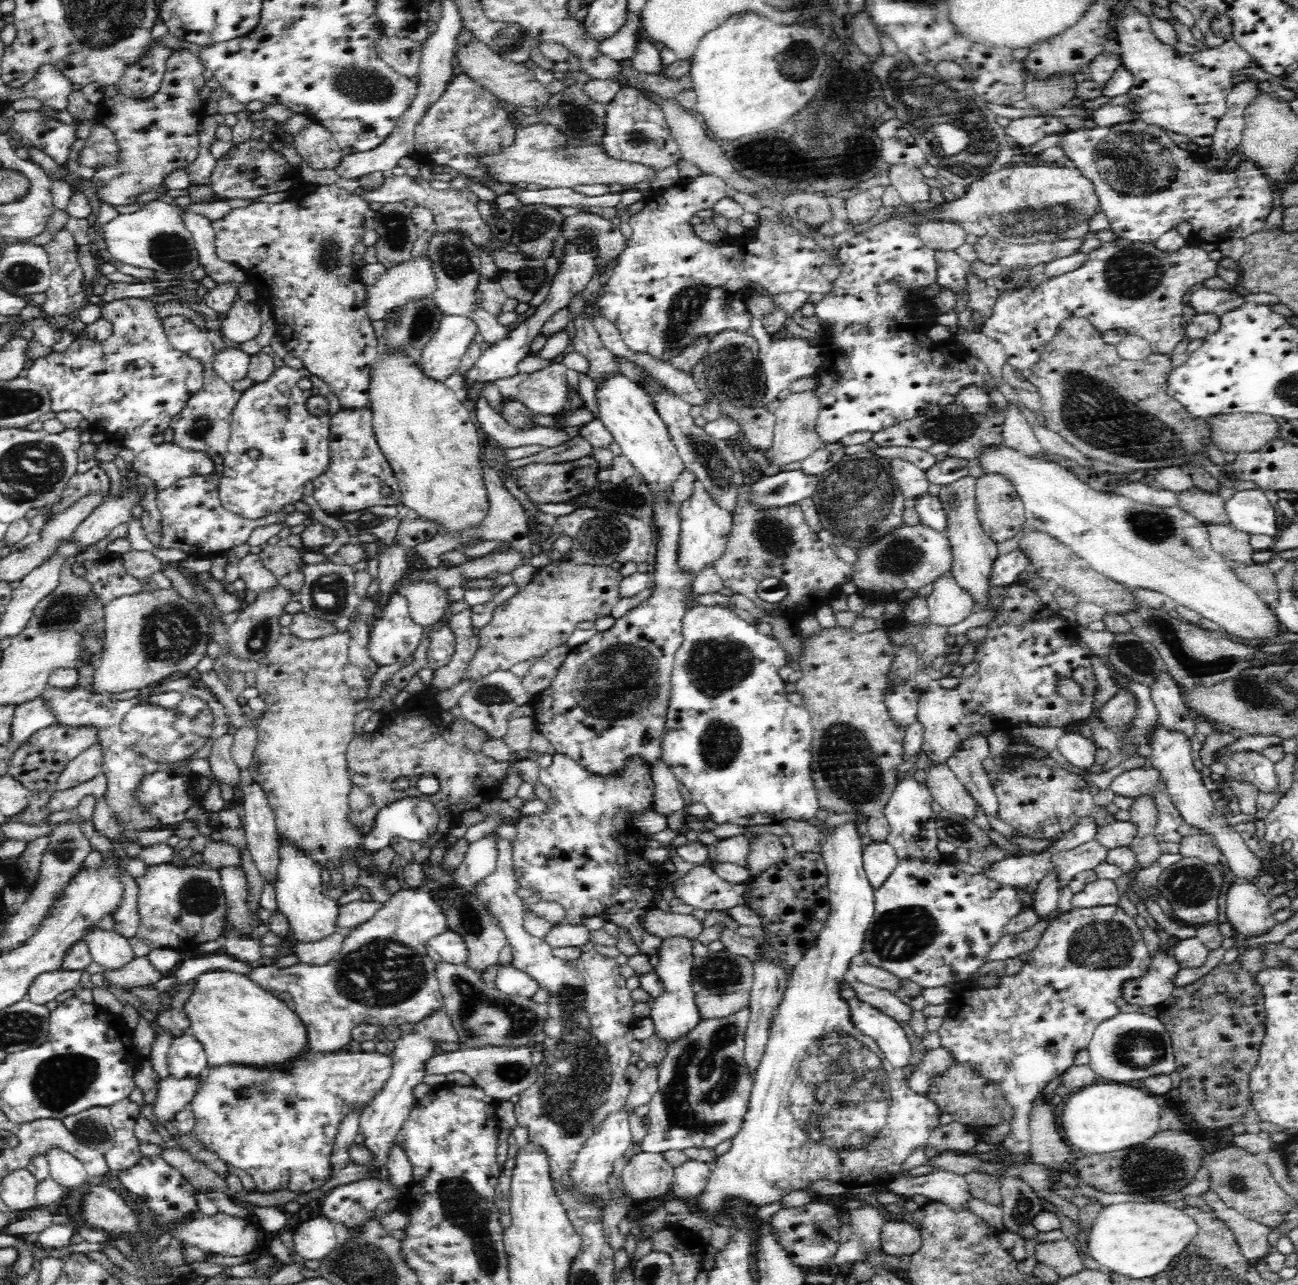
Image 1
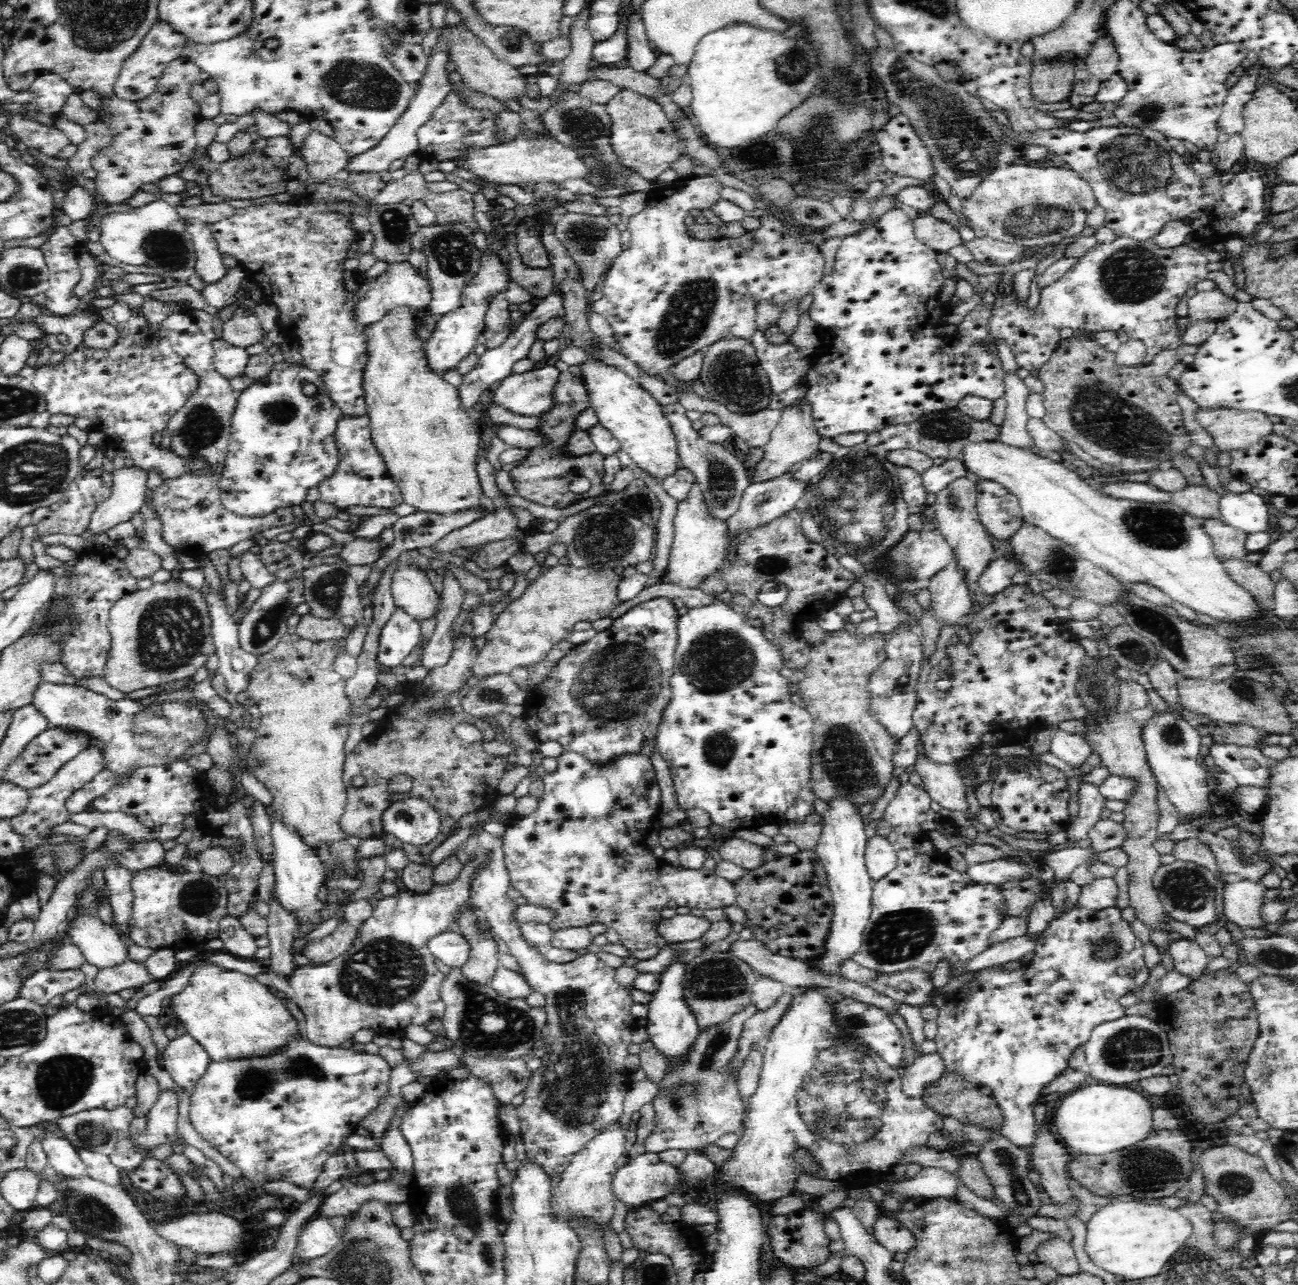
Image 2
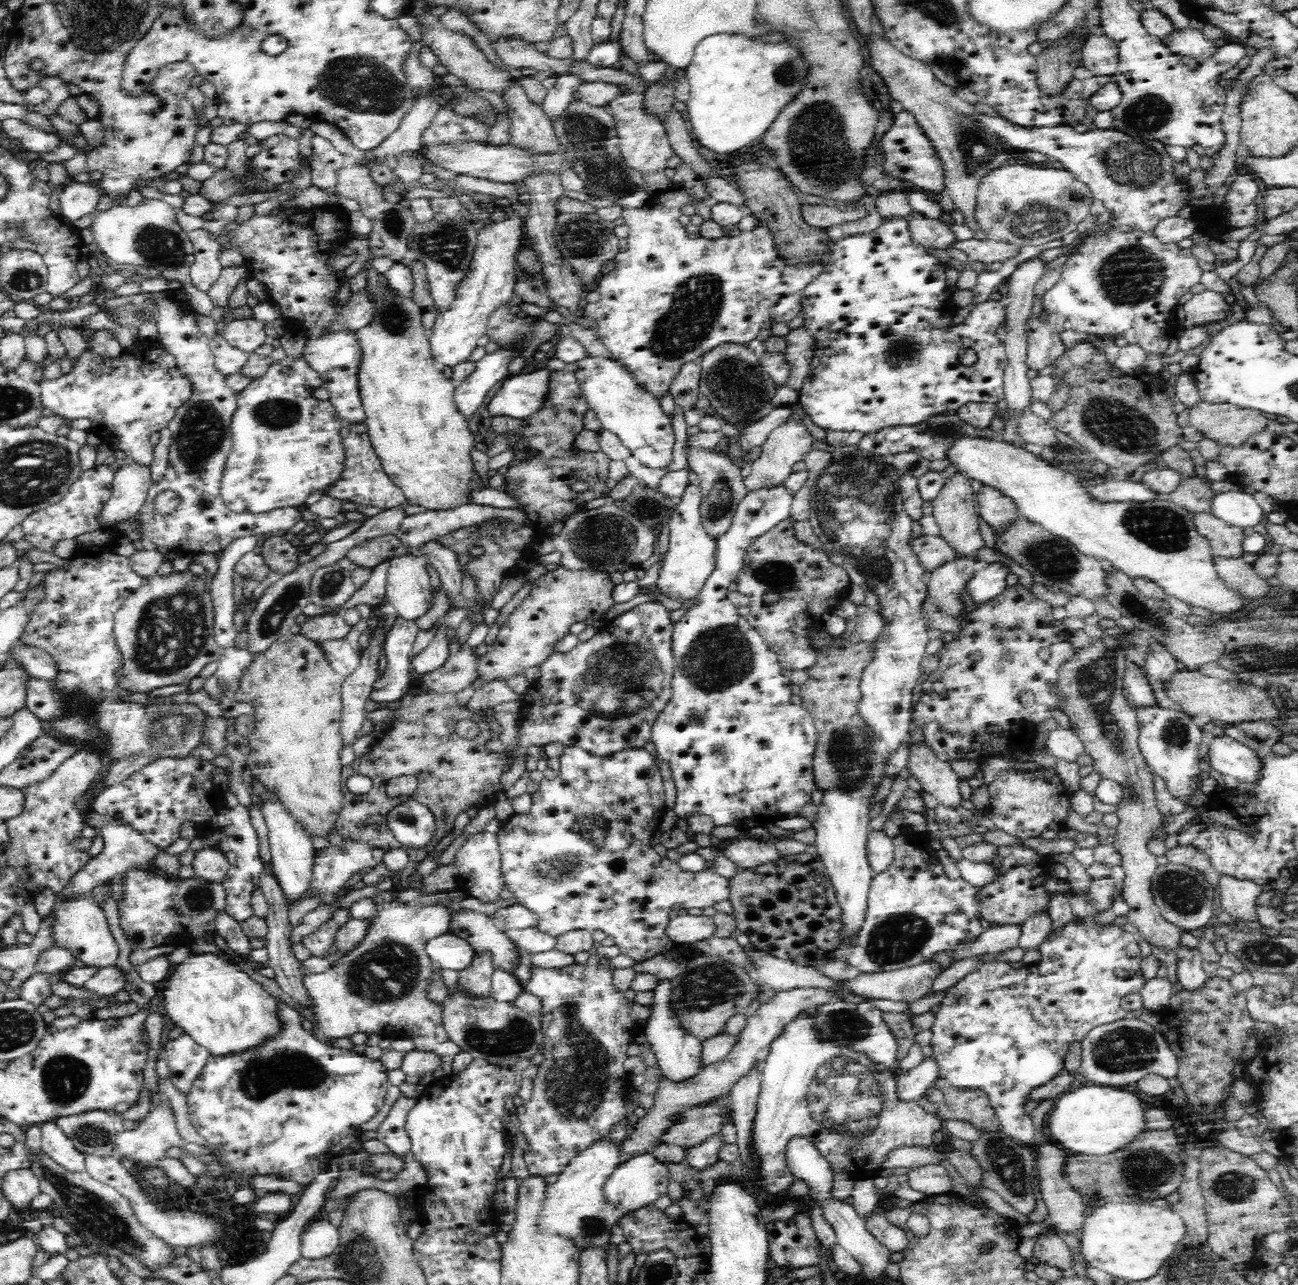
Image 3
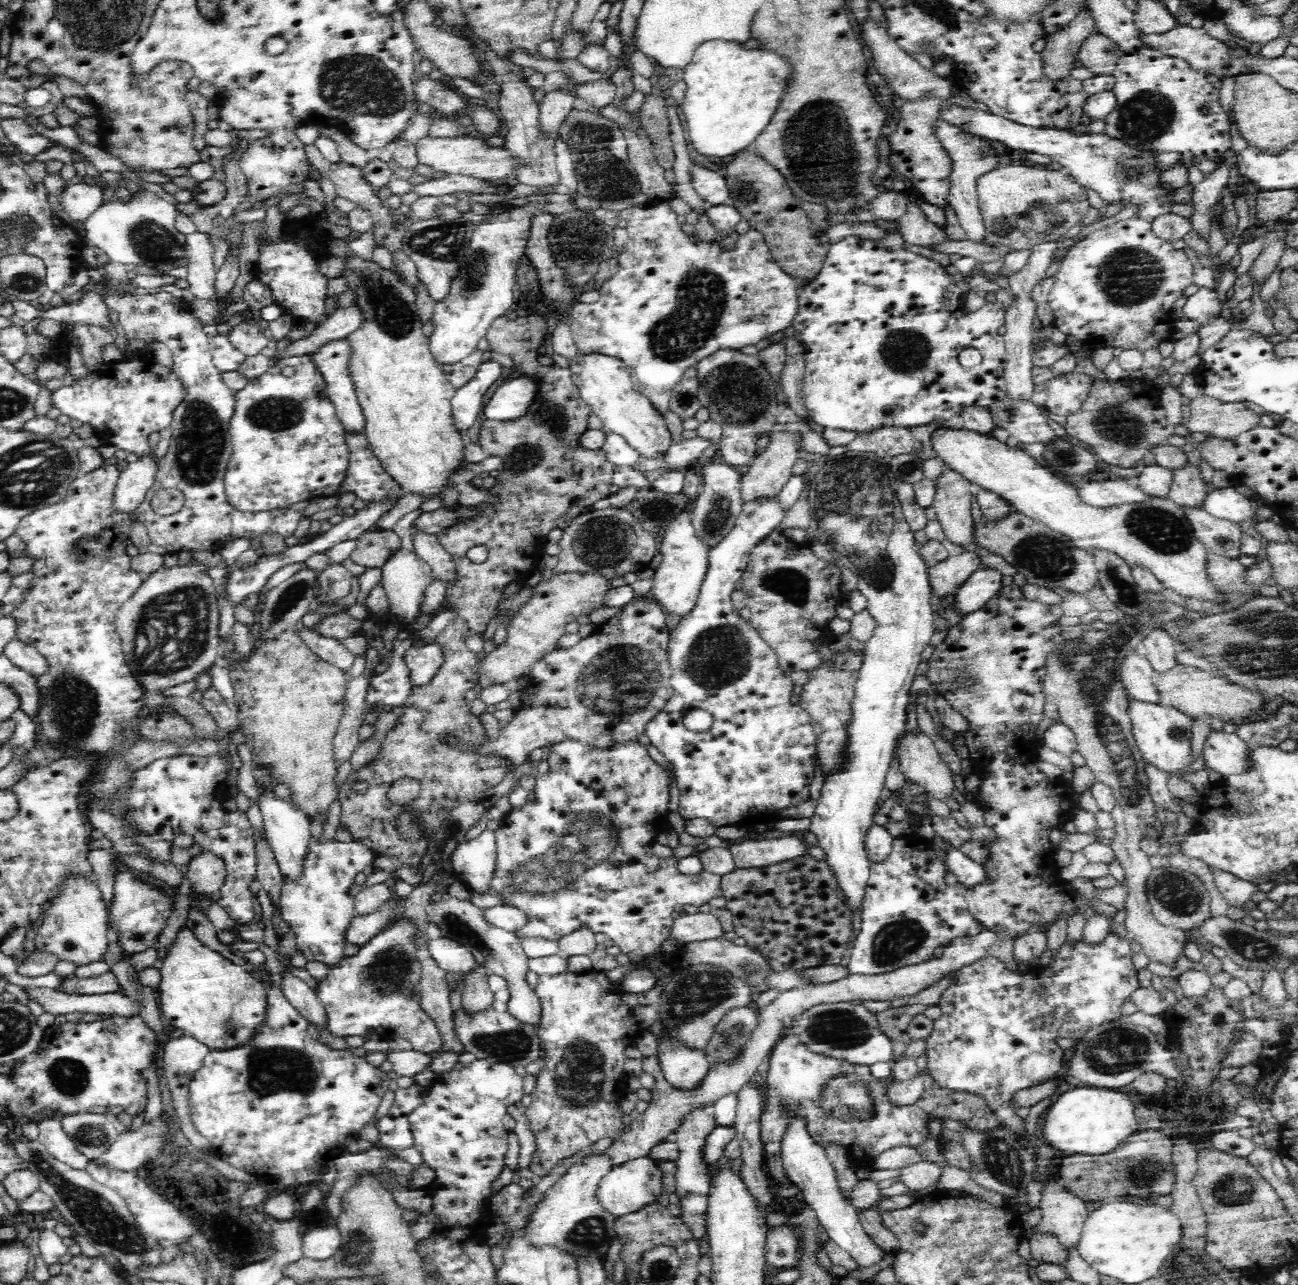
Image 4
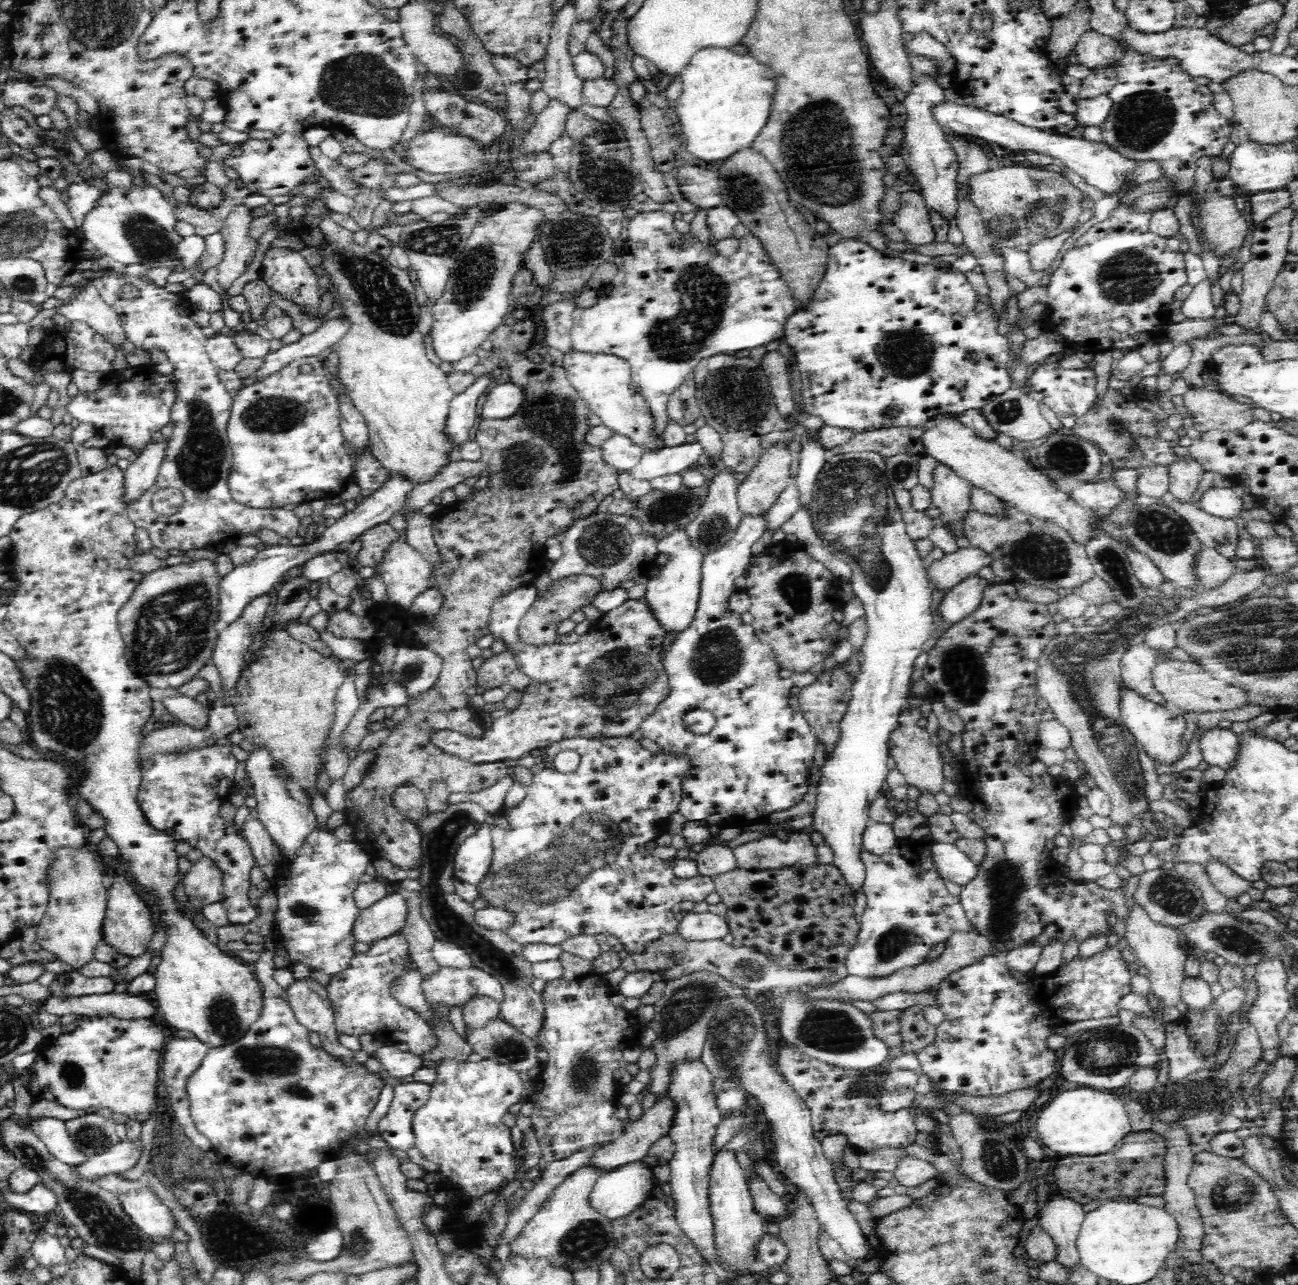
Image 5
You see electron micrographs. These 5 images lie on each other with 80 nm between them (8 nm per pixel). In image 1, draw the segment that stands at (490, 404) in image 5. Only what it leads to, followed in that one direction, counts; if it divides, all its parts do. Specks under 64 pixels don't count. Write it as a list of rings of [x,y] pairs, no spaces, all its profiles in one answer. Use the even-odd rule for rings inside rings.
[[[553,362],[547,368],[516,376],[498,379],[496,386],[505,402],[518,401],[534,414],[553,414],[562,412],[568,397],[567,367],[562,363]]]

